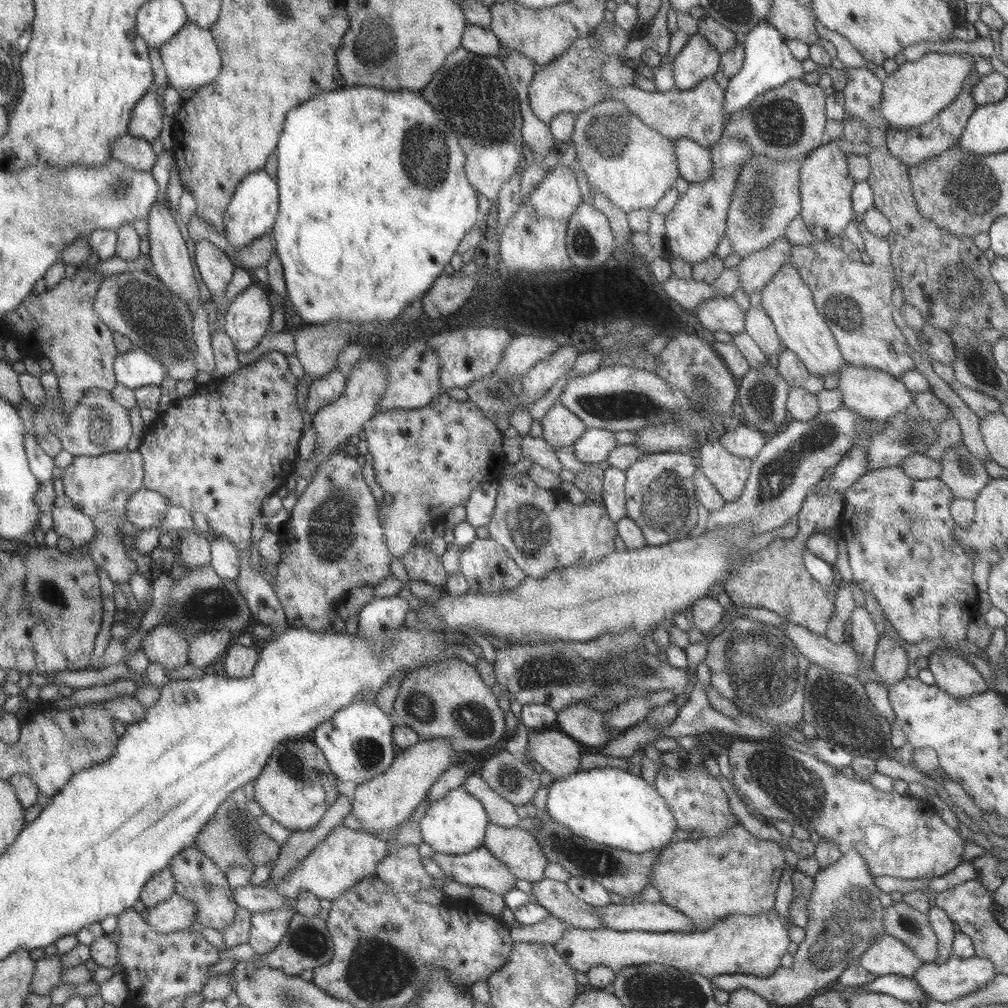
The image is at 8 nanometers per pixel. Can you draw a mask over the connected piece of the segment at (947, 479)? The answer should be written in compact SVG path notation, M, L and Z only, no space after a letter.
M963 442L945 449L940 463L942 463L940 479L951 487L955 497L974 501L980 490L990 482L991 476L984 464Z

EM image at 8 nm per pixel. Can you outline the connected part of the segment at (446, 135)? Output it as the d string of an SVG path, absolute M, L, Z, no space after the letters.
M342 86L340 89L320 93L287 114L275 154L278 159L278 176L275 180L279 186L279 216L270 234L275 252L282 263L287 301L296 308L296 314L305 325L336 325L336 321L348 321L374 330L376 325L396 321L396 317L404 314L412 301L421 300L428 288L435 284L434 280L442 275L444 266L448 266L458 244L464 239L464 234L475 227L478 191L466 177L466 154L460 147L456 132L444 118L436 114L432 104L428 104L422 94L369 86Z

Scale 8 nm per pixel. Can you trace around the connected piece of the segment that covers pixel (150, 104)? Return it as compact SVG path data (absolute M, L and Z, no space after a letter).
M152 90L134 107L128 125L128 134L146 139L152 144L159 139L163 127L163 110L160 96Z

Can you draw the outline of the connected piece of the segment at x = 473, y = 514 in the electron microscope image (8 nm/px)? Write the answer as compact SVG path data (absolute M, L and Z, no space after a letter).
M483 482L472 492L470 500L466 504L466 521L474 528L487 526L492 518L495 508L496 494L499 484Z

